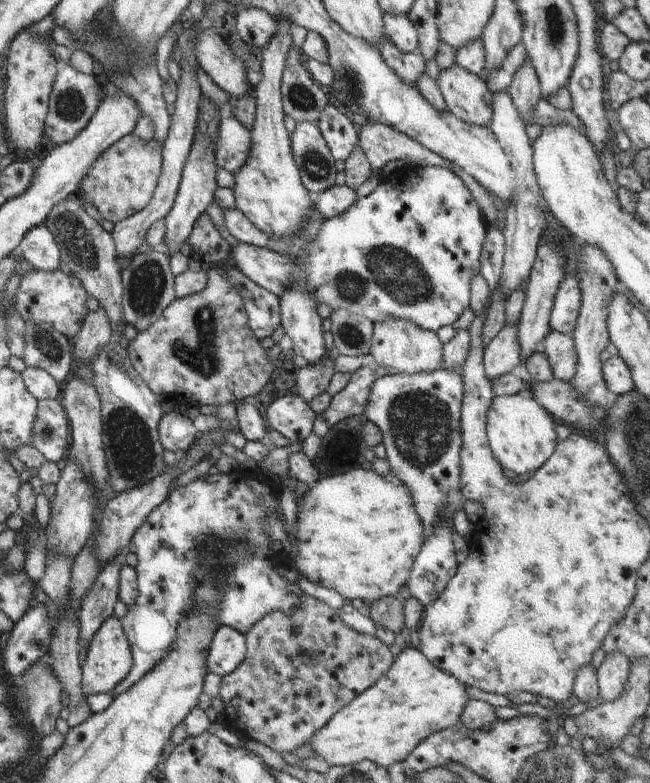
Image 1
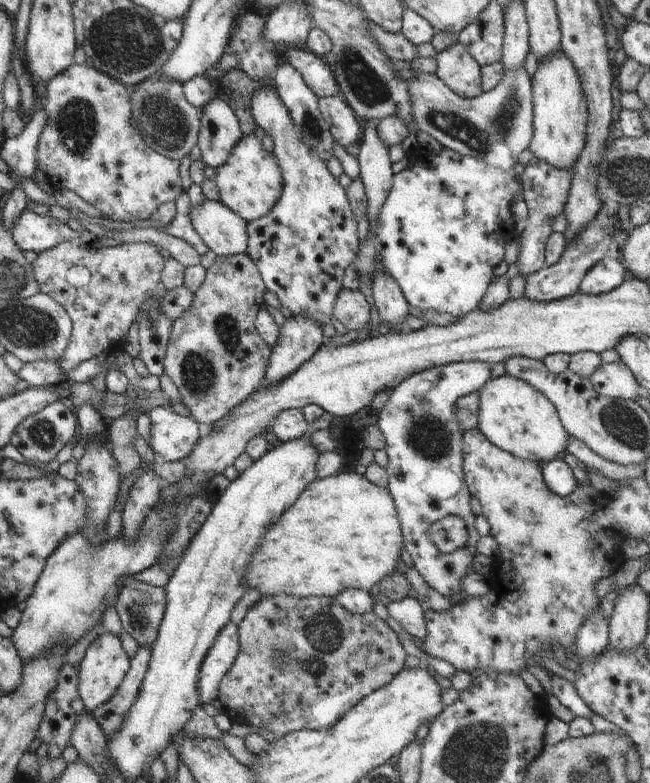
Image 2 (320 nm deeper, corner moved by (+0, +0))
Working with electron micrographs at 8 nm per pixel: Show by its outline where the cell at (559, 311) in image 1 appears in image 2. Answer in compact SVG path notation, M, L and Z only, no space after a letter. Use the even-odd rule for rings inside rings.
M613 253L604 257L598 264L595 264L582 279L579 292L587 295L601 295L609 293L619 287L624 281L623 260Z

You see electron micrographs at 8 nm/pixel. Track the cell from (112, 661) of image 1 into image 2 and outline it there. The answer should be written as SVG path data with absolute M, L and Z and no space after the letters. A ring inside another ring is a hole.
M107 632L103 635L98 635L90 643L86 649L85 656L79 663L79 681L77 684L80 700L88 713L91 713L95 708L98 708L98 706L114 696L129 668L130 659L122 648L122 643L118 636Z

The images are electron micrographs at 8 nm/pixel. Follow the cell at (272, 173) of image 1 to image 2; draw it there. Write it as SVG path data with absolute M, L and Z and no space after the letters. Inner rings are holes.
M244 135L227 156L226 162L216 170L214 182L218 187L219 201L232 212L238 214L246 222L263 217L276 204L282 192L281 170L274 156L262 146L262 142L255 135Z

